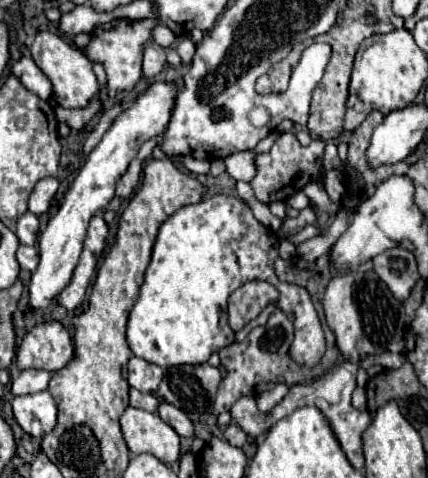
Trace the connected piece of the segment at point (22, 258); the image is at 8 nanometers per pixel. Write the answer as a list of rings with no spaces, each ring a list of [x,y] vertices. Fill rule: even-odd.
[[[20,246],[18,252],[16,252],[16,258],[18,258],[20,268],[24,268],[24,270],[34,272],[36,266],[38,266],[38,250],[36,250],[36,246]]]

